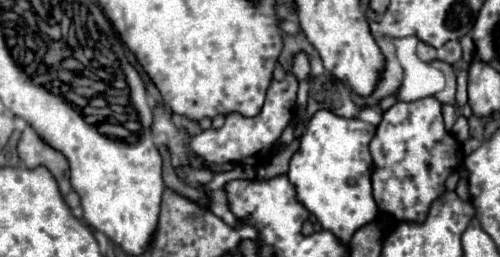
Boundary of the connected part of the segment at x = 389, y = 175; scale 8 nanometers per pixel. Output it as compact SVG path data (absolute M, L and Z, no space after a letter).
M424 98L418 102L396 102L390 106L370 142L370 152L376 164L372 184L374 198L382 214L396 222L422 222L430 204L446 190L446 178L462 164L462 146L444 130L440 102Z

